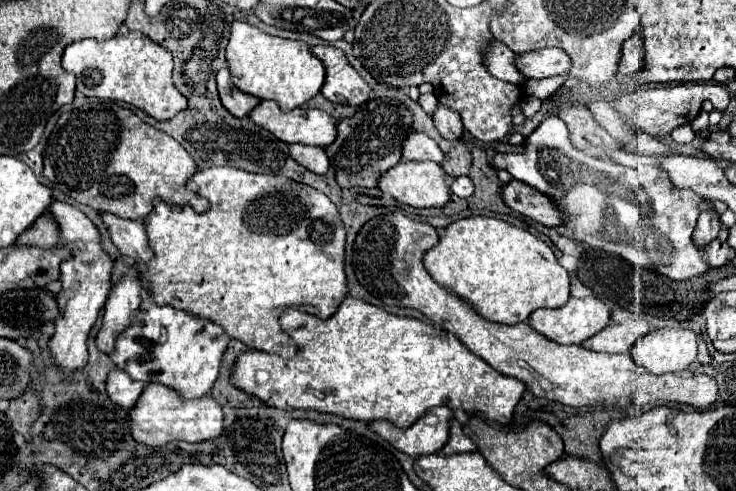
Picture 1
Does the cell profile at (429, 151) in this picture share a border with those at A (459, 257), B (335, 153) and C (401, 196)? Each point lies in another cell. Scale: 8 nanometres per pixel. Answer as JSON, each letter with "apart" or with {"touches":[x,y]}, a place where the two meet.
{"A":"apart","B":{"touches":[405,142]},"C":{"touches":[421,160]}}

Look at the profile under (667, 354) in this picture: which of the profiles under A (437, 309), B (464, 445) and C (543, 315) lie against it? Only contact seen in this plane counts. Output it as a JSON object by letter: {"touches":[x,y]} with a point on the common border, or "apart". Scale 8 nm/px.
{"A":{"touches":[651,371]},"B":"apart","C":"apart"}

